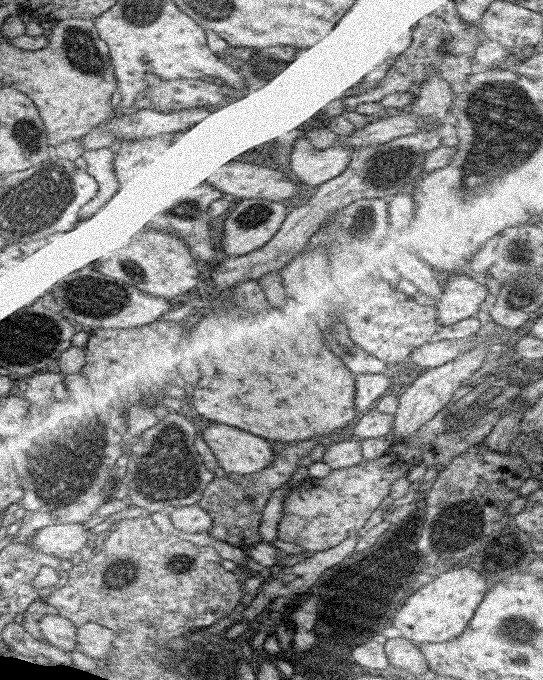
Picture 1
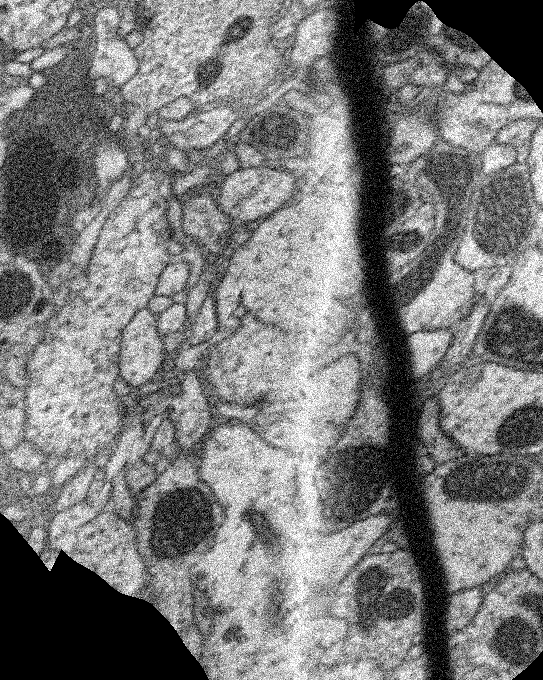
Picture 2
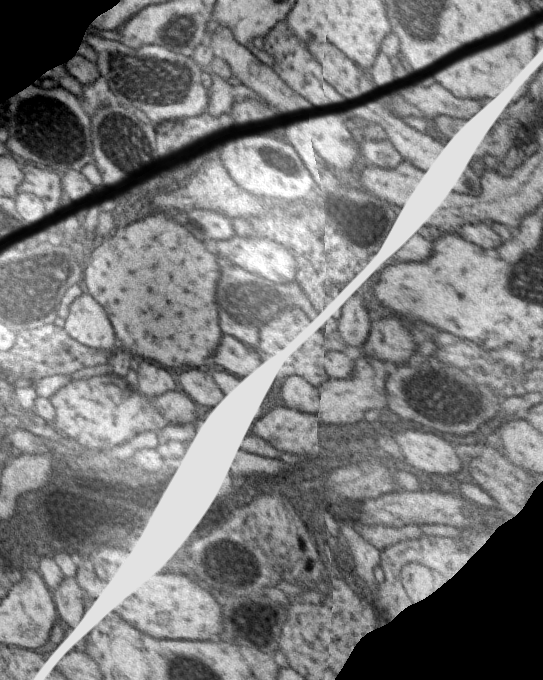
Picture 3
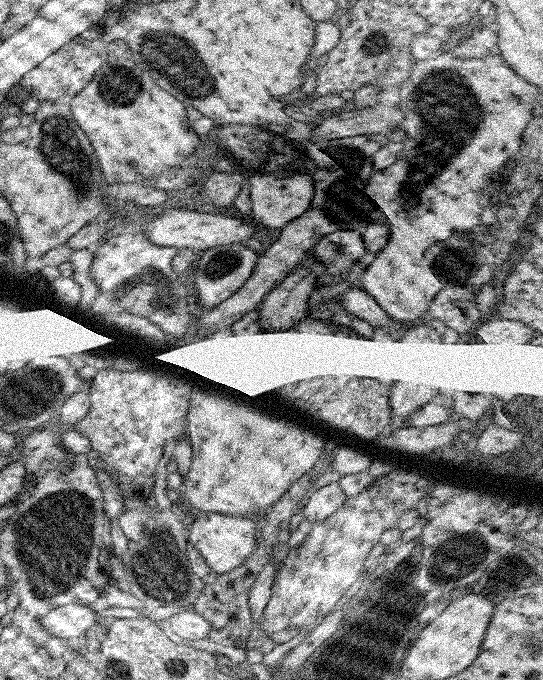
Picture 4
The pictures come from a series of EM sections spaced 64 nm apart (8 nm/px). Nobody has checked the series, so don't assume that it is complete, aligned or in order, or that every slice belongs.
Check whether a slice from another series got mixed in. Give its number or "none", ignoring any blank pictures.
none

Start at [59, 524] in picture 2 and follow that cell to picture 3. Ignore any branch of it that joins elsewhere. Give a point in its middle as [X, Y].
[427, 452]

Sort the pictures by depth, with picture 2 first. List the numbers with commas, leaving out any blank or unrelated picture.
2, 4, 1, 3

